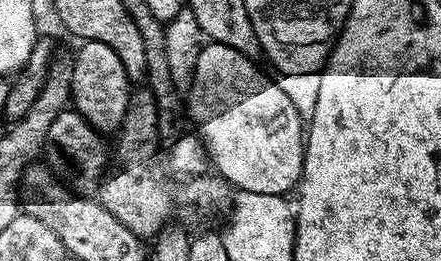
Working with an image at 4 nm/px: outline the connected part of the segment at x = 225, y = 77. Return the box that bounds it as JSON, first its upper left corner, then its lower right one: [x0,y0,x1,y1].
[189,42,305,195]

